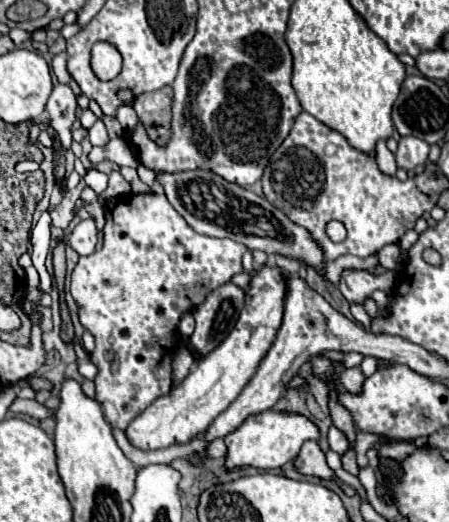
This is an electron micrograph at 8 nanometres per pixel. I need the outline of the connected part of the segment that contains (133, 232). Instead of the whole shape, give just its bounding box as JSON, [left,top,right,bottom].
[71,195,245,431]

